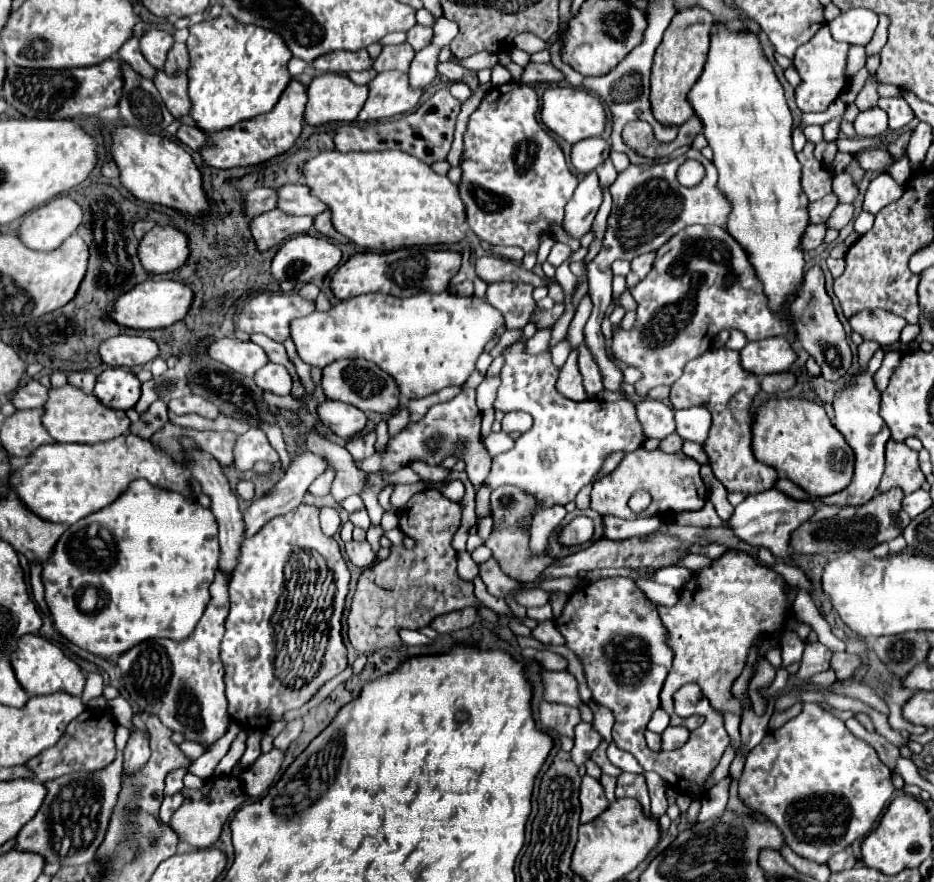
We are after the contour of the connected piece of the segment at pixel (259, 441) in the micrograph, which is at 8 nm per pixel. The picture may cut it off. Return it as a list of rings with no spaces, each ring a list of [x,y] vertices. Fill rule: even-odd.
[[[251,427],[247,433],[237,437],[237,445],[233,453],[235,453],[237,471],[249,471],[255,461],[269,461],[269,463],[279,461],[277,451],[271,447],[265,433],[257,427]]]

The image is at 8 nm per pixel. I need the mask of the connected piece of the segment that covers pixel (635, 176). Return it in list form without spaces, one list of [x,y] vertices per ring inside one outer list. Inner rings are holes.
[[[689,149],[685,155],[675,157],[667,163],[657,165],[629,165],[625,171],[621,171],[615,179],[615,183],[609,187],[613,197],[613,211],[609,215],[609,227],[603,239],[603,247],[599,255],[587,265],[587,277],[589,277],[589,293],[593,299],[593,313],[585,325],[585,345],[595,357],[595,363],[599,365],[599,371],[603,373],[603,387],[607,391],[621,391],[623,385],[623,371],[619,363],[609,357],[607,343],[601,333],[601,321],[605,317],[607,307],[611,305],[611,263],[617,259],[631,261],[637,255],[657,251],[663,243],[667,243],[675,233],[689,225],[725,225],[727,217],[731,213],[731,203],[719,193],[717,189],[717,169],[715,165],[701,155],[697,149]],[[687,159],[699,159],[705,167],[705,179],[697,187],[683,187],[679,185],[675,173],[679,165]],[[677,167],[677,169],[669,169]]]

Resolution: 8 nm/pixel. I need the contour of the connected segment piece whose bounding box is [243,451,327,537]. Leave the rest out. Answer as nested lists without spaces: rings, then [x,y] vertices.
[[[311,451],[301,453],[301,455],[291,463],[291,467],[285,471],[285,475],[279,479],[279,483],[277,483],[271,491],[267,491],[263,497],[253,499],[251,505],[245,509],[245,513],[243,513],[245,537],[253,537],[253,535],[255,535],[267,521],[271,521],[273,517],[279,517],[279,515],[285,515],[285,513],[293,511],[293,509],[297,509],[297,507],[303,503],[303,497],[305,497],[309,485],[313,483],[313,479],[315,479],[317,475],[321,475],[325,469],[327,469],[327,463],[323,461],[323,457],[319,457],[319,455],[311,453]]]

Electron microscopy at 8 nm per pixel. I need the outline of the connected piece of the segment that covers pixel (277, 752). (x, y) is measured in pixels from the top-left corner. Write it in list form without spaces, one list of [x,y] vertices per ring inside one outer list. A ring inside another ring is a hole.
[[[275,747],[269,753],[259,755],[259,759],[241,773],[245,793],[251,797],[263,797],[271,787],[271,783],[275,781],[277,773],[281,771],[283,759],[285,759],[285,751]]]

